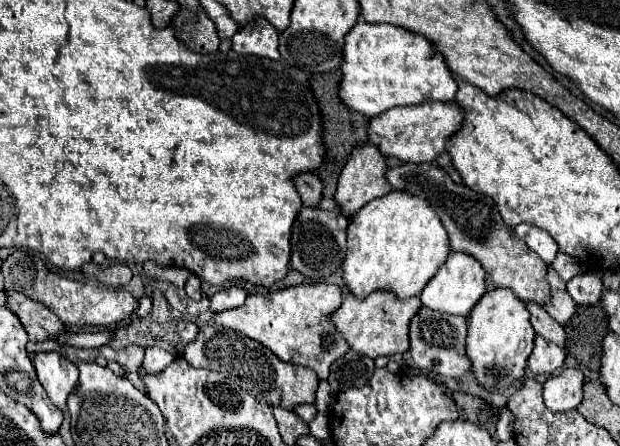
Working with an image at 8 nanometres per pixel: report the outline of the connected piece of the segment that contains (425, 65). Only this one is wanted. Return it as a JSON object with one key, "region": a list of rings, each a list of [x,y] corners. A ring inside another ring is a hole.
{"region":[[[359,21],[345,37],[343,47],[343,79],[339,83],[339,97],[349,107],[367,117],[399,107],[417,105],[429,99],[449,101],[457,95],[457,79],[449,71],[443,55],[427,37],[409,33],[409,29],[389,23]]]}

